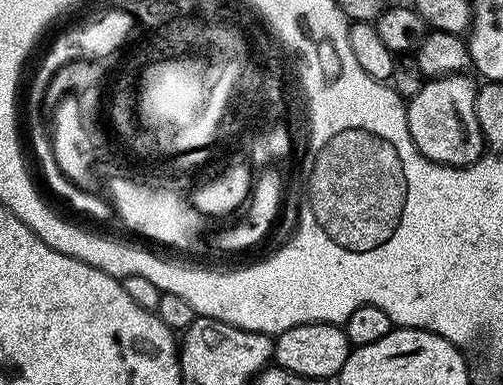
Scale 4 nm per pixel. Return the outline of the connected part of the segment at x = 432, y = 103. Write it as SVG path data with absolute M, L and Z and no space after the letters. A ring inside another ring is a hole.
M450 73L448 77L434 77L407 101L407 127L417 150L428 161L453 165L463 169L481 160L486 152L485 137L475 115L478 82L465 73Z

